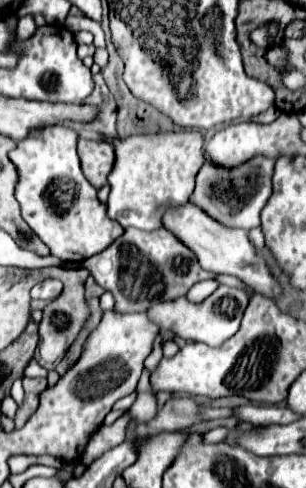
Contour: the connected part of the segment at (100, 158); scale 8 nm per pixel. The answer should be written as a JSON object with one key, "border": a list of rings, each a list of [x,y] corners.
{"border":[[[78,139],[78,153],[80,153],[80,163],[86,179],[96,187],[104,187],[108,183],[108,173],[112,171],[112,165],[116,161],[114,157],[114,147],[106,141],[88,141],[88,139]]]}

